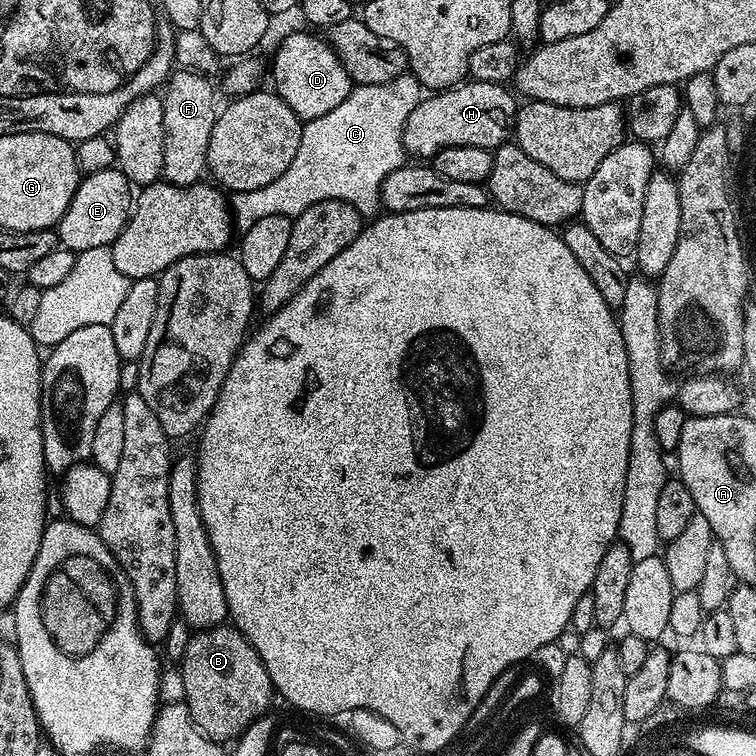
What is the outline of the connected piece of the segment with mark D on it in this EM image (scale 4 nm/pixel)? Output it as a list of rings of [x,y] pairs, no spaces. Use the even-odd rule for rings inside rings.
[[[311,31],[308,32],[292,32],[280,45],[276,48],[276,53],[272,56],[272,64],[270,60],[270,80],[274,85],[275,91],[286,102],[286,106],[290,106],[290,110],[294,110],[294,114],[301,122],[307,122],[314,118],[322,118],[322,114],[330,114],[330,110],[334,110],[334,106],[340,105],[353,90],[352,79],[348,77],[348,71],[342,66],[342,62],[336,56],[335,50],[329,45],[327,39],[320,40]]]

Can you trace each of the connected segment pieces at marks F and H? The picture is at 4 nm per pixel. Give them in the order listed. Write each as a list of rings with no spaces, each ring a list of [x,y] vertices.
[[[183,70],[173,71],[162,88],[164,109],[162,110],[162,126],[164,127],[164,175],[163,179],[174,186],[190,186],[199,184],[205,179],[208,166],[208,147],[210,146],[210,130],[214,130],[214,122],[218,115],[216,92],[212,89],[213,81],[197,72]]]
[[[469,79],[461,82],[454,88],[446,88],[437,91],[435,94],[428,94],[421,99],[418,106],[410,113],[410,118],[406,118],[406,130],[404,131],[404,150],[412,158],[431,158],[438,154],[440,148],[450,146],[478,146],[495,150],[501,144],[509,143],[514,132],[516,122],[517,101],[512,101],[513,93],[503,84],[494,82],[478,82]]]

